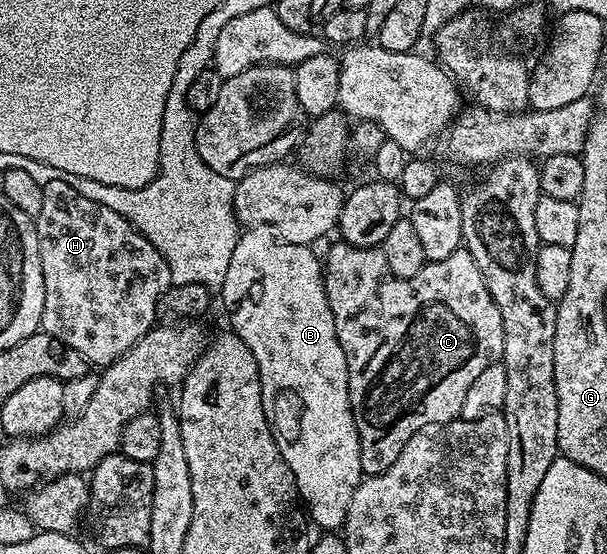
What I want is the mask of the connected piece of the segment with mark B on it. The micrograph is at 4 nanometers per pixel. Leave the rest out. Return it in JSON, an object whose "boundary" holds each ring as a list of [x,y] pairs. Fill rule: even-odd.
{"boundary":[[[253,225],[244,228],[239,234],[237,247],[233,247],[233,259],[229,259],[229,271],[225,271],[225,279],[221,296],[223,305],[227,308],[227,317],[231,320],[230,328],[253,351],[253,359],[257,359],[259,378],[261,379],[261,403],[267,416],[267,421],[274,429],[275,442],[285,459],[289,463],[289,471],[293,471],[295,486],[299,492],[299,500],[305,506],[306,512],[320,525],[323,531],[339,531],[343,528],[343,521],[347,518],[349,503],[353,499],[353,491],[359,486],[365,474],[361,467],[359,454],[359,432],[355,426],[355,416],[349,403],[349,383],[347,382],[347,360],[345,351],[341,351],[341,343],[337,339],[337,331],[333,323],[333,311],[329,311],[329,299],[325,295],[323,286],[323,267],[320,258],[315,258],[314,248],[310,244],[298,245],[287,242],[279,236],[271,225]]]}

